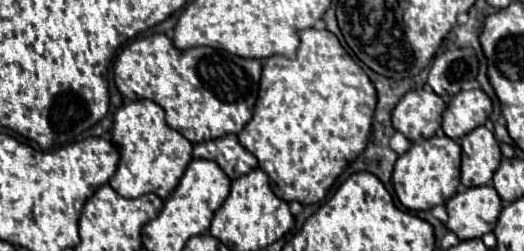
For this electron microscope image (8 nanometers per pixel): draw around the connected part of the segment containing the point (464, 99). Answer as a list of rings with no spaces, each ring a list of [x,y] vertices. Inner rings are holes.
[[[476,88],[476,90],[462,90],[458,92],[444,112],[442,130],[446,136],[458,140],[466,136],[470,130],[482,126],[492,112],[490,96]]]

